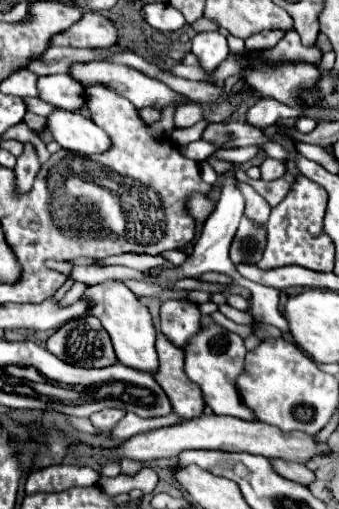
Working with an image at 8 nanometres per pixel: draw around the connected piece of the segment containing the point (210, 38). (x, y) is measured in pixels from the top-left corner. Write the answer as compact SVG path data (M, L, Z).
M218 31L196 33L192 39L190 51L196 55L200 67L204 67L204 71L208 71L208 73L218 69L220 63L224 59L228 59L228 55L230 55L226 37L222 37Z

